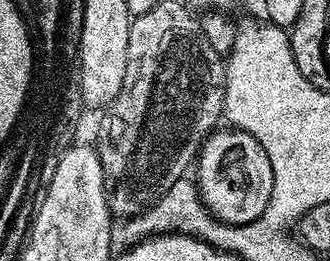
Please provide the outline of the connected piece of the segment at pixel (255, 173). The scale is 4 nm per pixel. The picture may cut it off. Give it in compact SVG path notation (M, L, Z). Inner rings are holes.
M240 130L221 131L209 133L195 161L195 187L199 200L210 217L214 221L222 220L222 225L250 224L263 214L263 210L267 210L273 185L271 162L267 158L267 150L263 150L251 134Z

